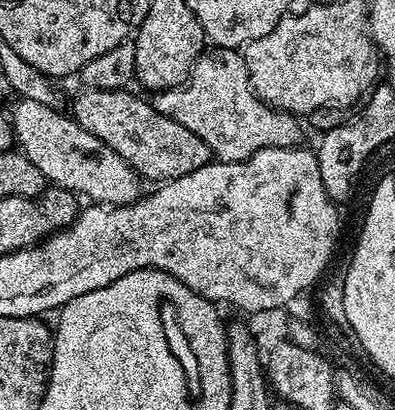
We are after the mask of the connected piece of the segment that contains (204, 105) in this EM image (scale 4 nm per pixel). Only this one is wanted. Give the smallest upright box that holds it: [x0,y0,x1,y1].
[151,47,304,161]

